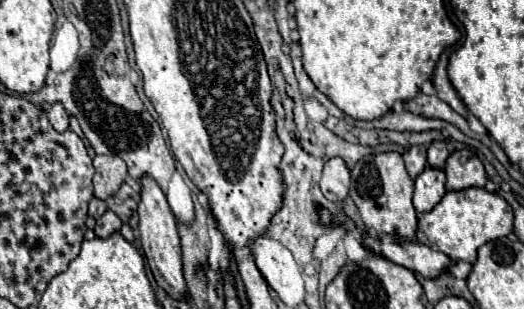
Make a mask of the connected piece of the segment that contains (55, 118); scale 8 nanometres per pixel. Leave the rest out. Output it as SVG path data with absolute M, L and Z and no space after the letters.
M53 103L49 107L49 123L57 133L65 133L69 129L69 115L63 111L63 107L59 107L59 103Z

